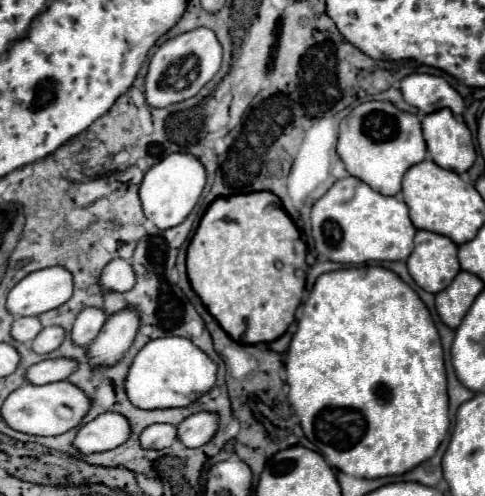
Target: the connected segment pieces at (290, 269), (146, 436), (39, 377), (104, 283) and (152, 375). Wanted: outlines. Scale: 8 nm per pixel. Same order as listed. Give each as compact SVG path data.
M258 191L258 193L248 193L248 195L232 195L232 197L218 197L208 211L204 213L192 241L188 247L188 279L192 283L192 289L196 291L196 295L202 299L202 303L206 305L206 309L210 311L210 315L220 323L220 327L230 335L230 339L234 339L240 345L256 345L256 343L272 343L278 337L282 337L286 333L286 329L294 323L294 313L302 301L302 293L304 293L304 285L306 285L306 245L300 239L300 233L296 229L296 225L292 223L292 219L286 215L280 199L270 193L270 191Z
M150 425L140 435L140 445L144 449L166 449L176 441L174 425Z
M46 359L28 367L24 379L32 385L46 385L64 381L72 371L76 371L76 363L72 359Z
M114 259L102 269L102 275L98 279L98 289L100 293L110 293L110 291L126 293L134 287L134 283L136 279L132 265L124 259Z
M160 337L146 343L126 375L126 395L138 409L186 407L208 393L216 383L216 363L184 337Z

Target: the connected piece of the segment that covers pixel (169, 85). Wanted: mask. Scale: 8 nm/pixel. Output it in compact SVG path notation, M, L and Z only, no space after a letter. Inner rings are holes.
M198 27L194 31L166 41L164 45L160 45L160 49L154 53L148 65L146 103L150 107L170 107L174 103L194 97L218 73L220 61L222 47L216 35L206 27Z

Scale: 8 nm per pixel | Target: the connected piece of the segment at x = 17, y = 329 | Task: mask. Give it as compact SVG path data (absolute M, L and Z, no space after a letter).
M16 317L10 329L10 335L20 343L28 343L40 331L42 331L42 325L38 323L38 317Z

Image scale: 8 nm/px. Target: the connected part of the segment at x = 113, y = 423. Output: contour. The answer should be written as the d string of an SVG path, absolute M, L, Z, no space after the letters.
M102 413L94 421L82 425L72 441L74 449L82 455L110 451L126 441L130 425L118 413Z

